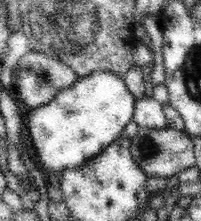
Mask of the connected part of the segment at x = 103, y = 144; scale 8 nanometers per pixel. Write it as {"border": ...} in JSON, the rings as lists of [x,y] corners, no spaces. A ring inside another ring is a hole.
{"border":[[[96,71],[92,75],[77,79],[74,85],[58,93],[56,97],[38,109],[26,115],[28,135],[36,149],[36,164],[45,173],[64,173],[66,169],[78,169],[86,161],[92,160],[97,154],[102,153],[113,141],[116,141],[124,131],[124,127],[132,121],[137,98],[129,92],[125,83],[125,76],[120,76],[109,71]]]}

